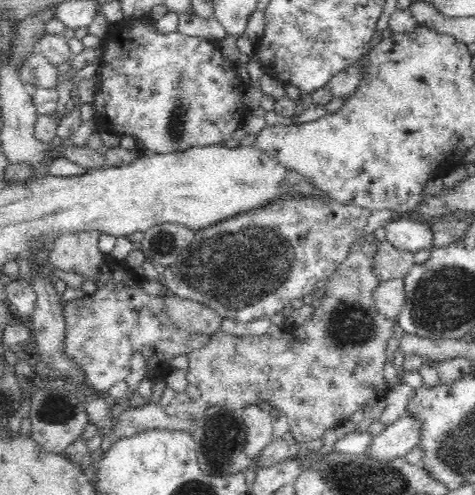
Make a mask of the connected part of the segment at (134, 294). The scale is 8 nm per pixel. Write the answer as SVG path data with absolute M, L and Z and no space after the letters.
M100 229L58 233L48 251L49 266L87 276L99 286L93 295L66 304L62 352L66 360L77 364L81 382L100 394L106 394L116 382L128 378L134 352L142 353L147 364L146 377L159 386L172 368L170 360L178 354L189 355L203 348L209 335L188 333L178 328L166 314L164 297L146 293L132 268L98 249L98 238L102 233Z

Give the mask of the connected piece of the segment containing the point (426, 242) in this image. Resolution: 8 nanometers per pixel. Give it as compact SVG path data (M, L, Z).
M397 217L383 227L387 240L399 249L415 253L420 250L432 252L437 248L434 231L427 224L412 222L408 217Z

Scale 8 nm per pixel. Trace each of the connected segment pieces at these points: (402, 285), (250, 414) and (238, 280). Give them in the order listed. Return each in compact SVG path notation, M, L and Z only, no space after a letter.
M404 278L385 280L374 290L374 301L382 315L397 319L406 304L406 283Z
M254 405L246 407L241 412L241 417L247 430L246 456L250 460L259 460L262 450L272 442L272 438L275 438L272 429L272 416L258 405Z
M300 200L275 203L257 212L242 215L237 219L224 220L222 223L214 226L198 229L194 240L180 251L176 262L163 270L162 283L174 294L173 296L204 303L214 308L214 311L216 311L222 319L230 318L236 321L239 326L248 324L248 322L252 322L252 320L268 319L273 314L282 313L284 308L290 304L290 300L293 298L304 298L306 294L310 294L310 292L314 290L317 286L317 282L326 282L327 278L330 278L330 276L334 274L338 264L346 260L346 257L350 254L350 249L353 247L353 244L364 236L364 230L366 230L366 226L368 226L368 217L370 216L371 211L369 209L353 205L344 205L334 200L327 201L326 203L324 203L324 201L320 203L320 201Z

